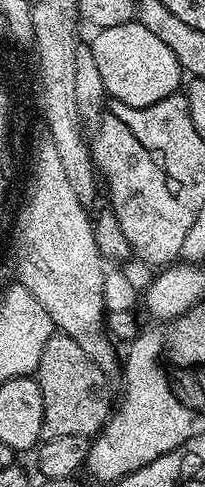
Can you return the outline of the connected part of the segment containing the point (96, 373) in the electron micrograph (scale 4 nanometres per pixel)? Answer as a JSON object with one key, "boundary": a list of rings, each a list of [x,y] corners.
{"boundary":[[[54,332],[43,348],[43,356],[39,356],[39,364],[35,371],[39,384],[39,392],[43,394],[43,428],[41,429],[41,442],[55,440],[59,436],[83,436],[92,439],[103,429],[109,421],[111,402],[109,406],[109,390],[105,387],[106,373],[102,372],[90,360],[83,349],[79,348],[75,340],[67,335]]]}

